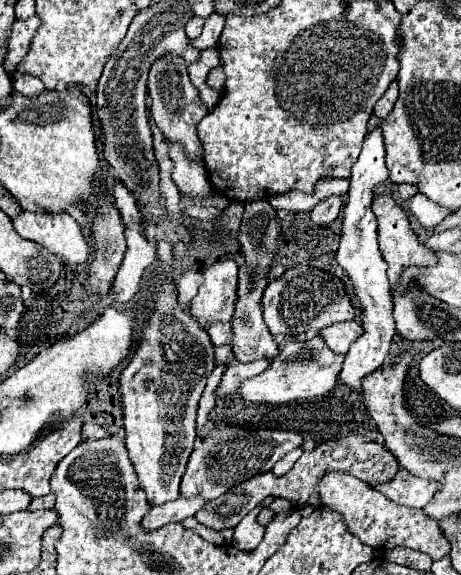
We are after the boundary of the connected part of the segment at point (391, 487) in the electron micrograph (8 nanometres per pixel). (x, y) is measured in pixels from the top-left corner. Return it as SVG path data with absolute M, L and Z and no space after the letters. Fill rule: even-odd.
M400 468L392 482L382 484L382 486L374 486L374 488L384 492L384 496L388 496L396 504L424 508L424 504L428 504L428 500L434 496L438 484L420 480L418 476L412 476L408 470Z

